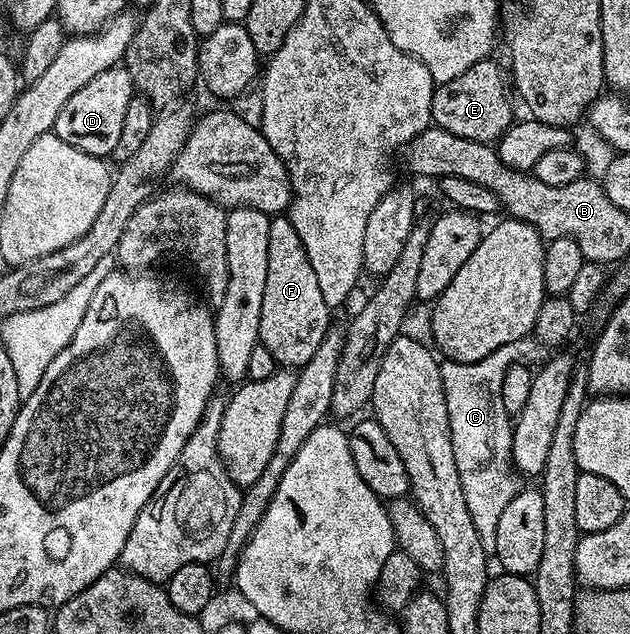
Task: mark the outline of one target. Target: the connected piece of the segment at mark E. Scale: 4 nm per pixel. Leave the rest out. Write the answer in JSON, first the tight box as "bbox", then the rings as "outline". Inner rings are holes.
{"bbox":[431,60,515,144],"outline":[[[486,60],[467,68],[463,76],[455,76],[455,80],[442,82],[434,89],[431,100],[432,125],[464,140],[493,144],[505,135],[515,121],[512,101],[511,82],[506,71],[504,74],[493,60]]]}

